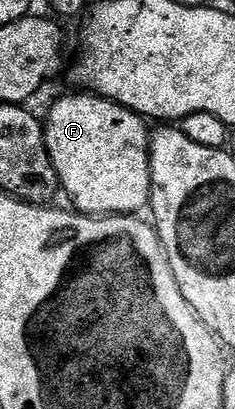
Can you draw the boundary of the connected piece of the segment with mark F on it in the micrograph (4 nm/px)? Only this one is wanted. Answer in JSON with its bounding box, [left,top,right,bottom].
[43,92,153,216]

